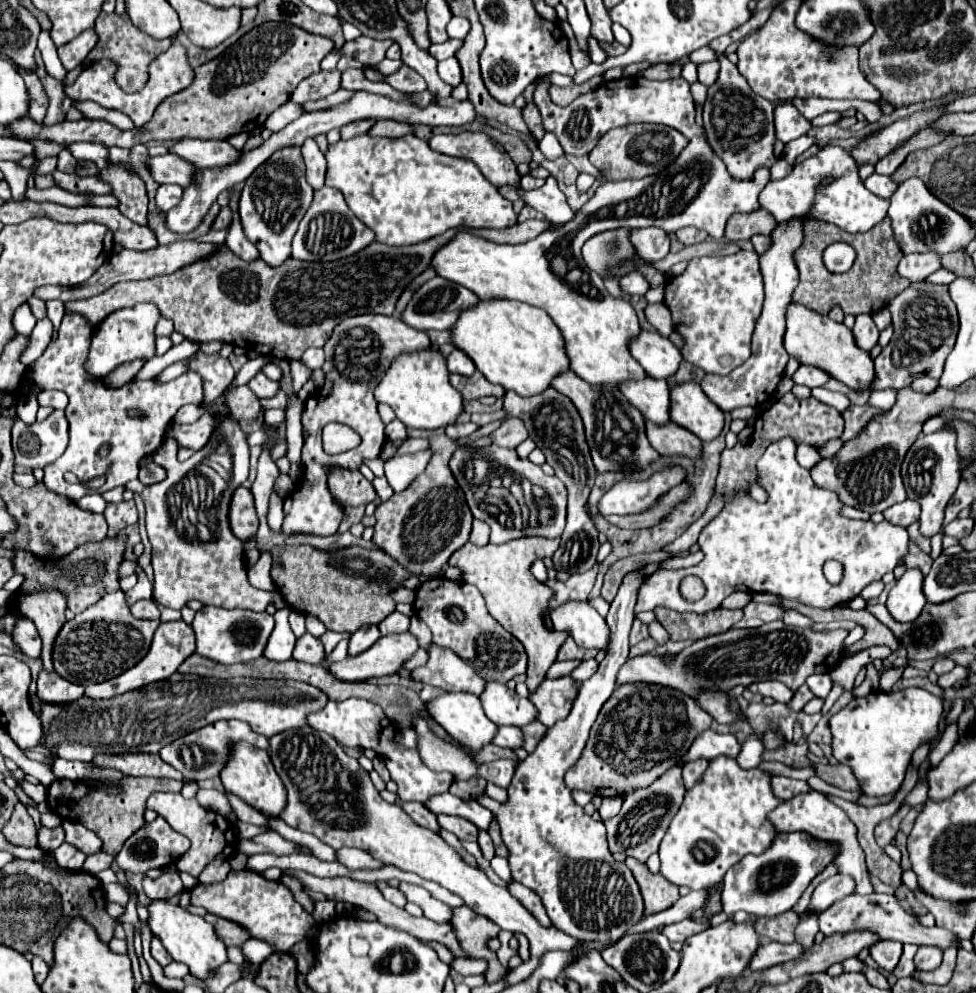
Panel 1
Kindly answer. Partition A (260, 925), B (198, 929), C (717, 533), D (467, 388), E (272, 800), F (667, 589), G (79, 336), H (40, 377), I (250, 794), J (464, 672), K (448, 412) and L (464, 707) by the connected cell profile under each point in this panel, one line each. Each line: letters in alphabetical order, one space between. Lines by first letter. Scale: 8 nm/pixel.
A
B
C F
D
E I
G H
J
K
L

